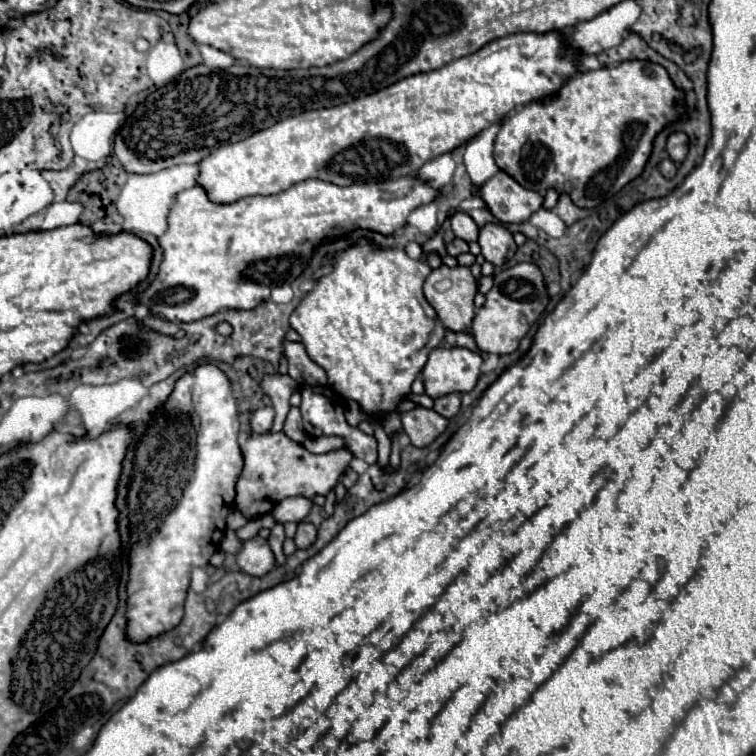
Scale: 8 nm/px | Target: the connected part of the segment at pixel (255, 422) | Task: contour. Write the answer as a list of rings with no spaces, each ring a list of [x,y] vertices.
[[[261,407],[261,409],[253,411],[251,413],[251,429],[253,429],[253,433],[269,433],[271,425],[273,425],[273,417],[275,417],[273,407]]]

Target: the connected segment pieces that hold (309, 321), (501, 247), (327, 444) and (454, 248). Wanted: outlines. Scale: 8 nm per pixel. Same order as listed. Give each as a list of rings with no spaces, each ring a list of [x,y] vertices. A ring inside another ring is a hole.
[[[367,237],[339,251],[331,267],[331,273],[319,277],[315,287],[305,293],[297,309],[291,313],[289,325],[299,333],[309,357],[327,371],[333,389],[339,389],[343,397],[357,401],[364,413],[389,413],[381,425],[387,435],[393,435],[395,431],[401,431],[395,405],[411,391],[411,383],[425,367],[429,351],[439,347],[445,337],[443,323],[423,295],[423,283],[431,273],[431,267],[421,259],[411,259],[405,249],[379,249]]]
[[[487,223],[479,229],[479,247],[481,247],[481,253],[483,257],[493,263],[495,267],[501,267],[507,259],[511,259],[515,255],[515,241],[513,241],[513,235],[497,225],[497,223]]]
[[[323,436],[318,438],[308,437],[303,441],[302,445],[307,451],[311,451],[311,453],[327,453],[327,451],[333,451],[333,449],[341,449],[341,447],[345,447],[342,438],[335,436]]]
[[[453,239],[453,241],[445,243],[445,251],[447,251],[449,255],[457,257],[457,255],[461,255],[461,253],[467,253],[469,247],[467,247],[467,243],[465,243],[463,239]]]

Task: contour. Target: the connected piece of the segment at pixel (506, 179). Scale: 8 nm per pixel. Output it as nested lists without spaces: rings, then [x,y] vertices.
[[[497,171],[483,185],[475,187],[475,195],[481,197],[493,217],[503,223],[523,223],[543,205],[543,197],[537,191],[521,187],[505,171]]]

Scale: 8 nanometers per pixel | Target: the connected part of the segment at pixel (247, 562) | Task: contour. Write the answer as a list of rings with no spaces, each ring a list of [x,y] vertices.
[[[253,537],[241,541],[241,549],[237,553],[237,565],[245,573],[253,577],[261,577],[275,567],[275,557],[263,537]]]

